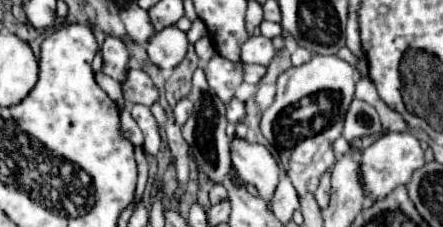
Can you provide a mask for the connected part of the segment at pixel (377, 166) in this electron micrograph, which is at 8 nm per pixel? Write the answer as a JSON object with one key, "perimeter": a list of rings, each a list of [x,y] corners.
{"perimeter":[[[386,132],[382,134],[374,144],[370,144],[362,152],[360,160],[360,174],[364,182],[364,190],[372,202],[388,196],[396,186],[408,184],[412,178],[412,172],[424,166],[424,150],[420,146],[420,140],[414,134],[408,132]]]}

